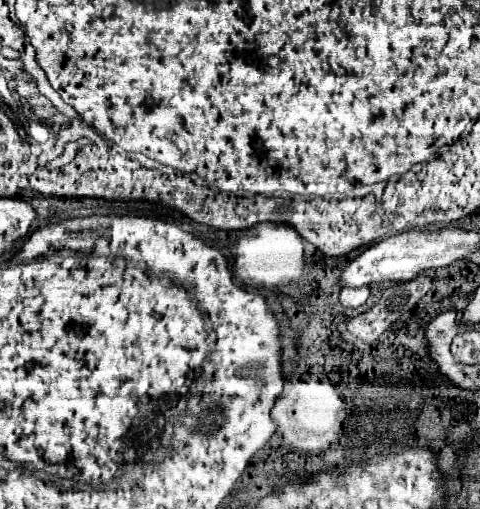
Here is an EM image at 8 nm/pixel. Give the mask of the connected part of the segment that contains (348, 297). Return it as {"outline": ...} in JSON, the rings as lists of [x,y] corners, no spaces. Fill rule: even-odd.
{"outline":[[[343,287],[339,291],[339,303],[343,307],[359,307],[367,301],[367,297],[369,297],[369,287],[359,287],[359,289]]]}

